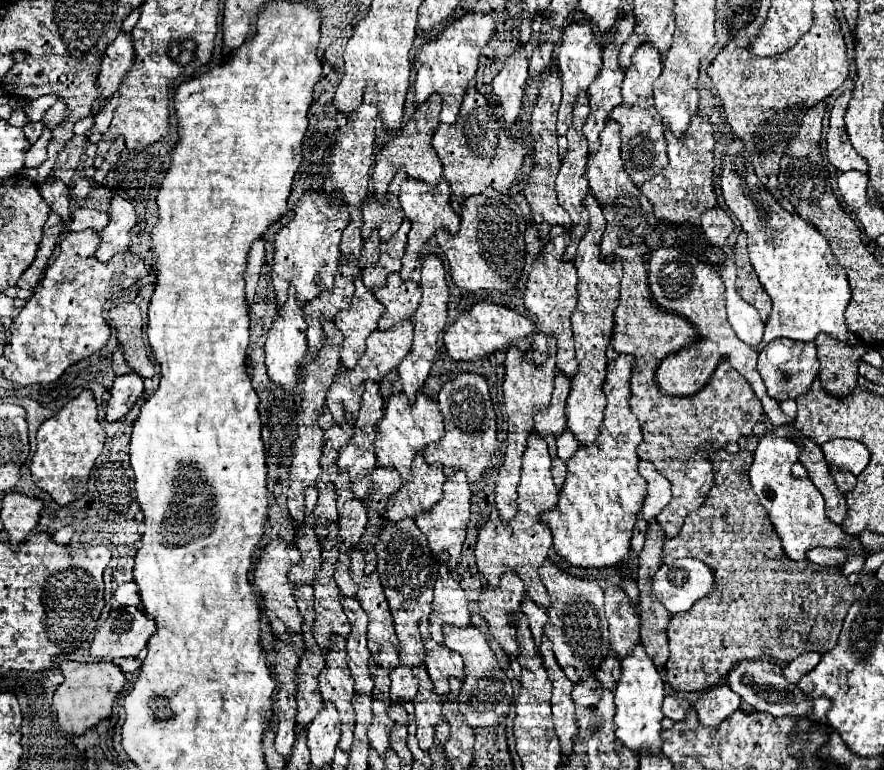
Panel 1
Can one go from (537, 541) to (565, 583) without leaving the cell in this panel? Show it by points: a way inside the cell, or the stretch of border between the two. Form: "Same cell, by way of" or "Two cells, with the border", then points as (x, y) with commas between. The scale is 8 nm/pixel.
Two cells, with the border (548, 608), (550, 608), (550, 598), (544, 582), (540, 579), (539, 568), (546, 559), (549, 559)

